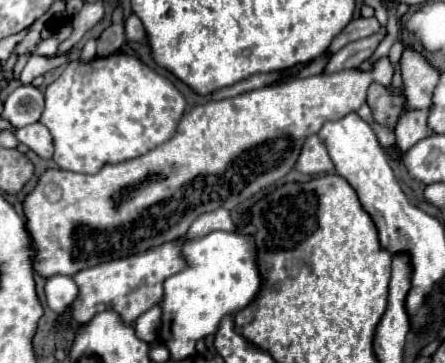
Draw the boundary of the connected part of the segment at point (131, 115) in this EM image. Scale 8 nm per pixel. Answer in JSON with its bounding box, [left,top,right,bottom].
[40,53,186,173]

